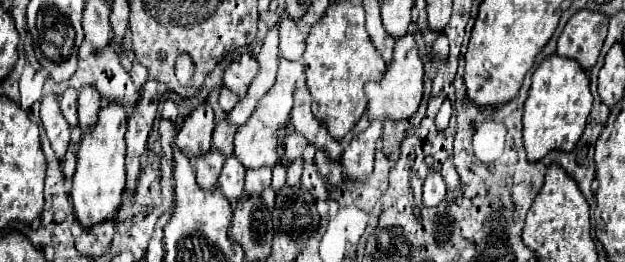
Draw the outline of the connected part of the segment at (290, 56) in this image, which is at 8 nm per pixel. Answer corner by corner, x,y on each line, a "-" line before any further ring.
282,16
280,20
280,56
286,60
298,60
304,54
304,34
298,30
298,24

